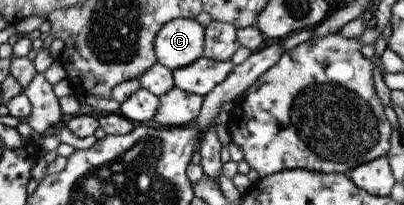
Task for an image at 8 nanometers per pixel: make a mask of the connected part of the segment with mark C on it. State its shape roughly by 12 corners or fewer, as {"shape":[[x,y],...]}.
{"shape":[[194,18],[163,24],[153,39],[168,69],[202,57],[204,27]]}

